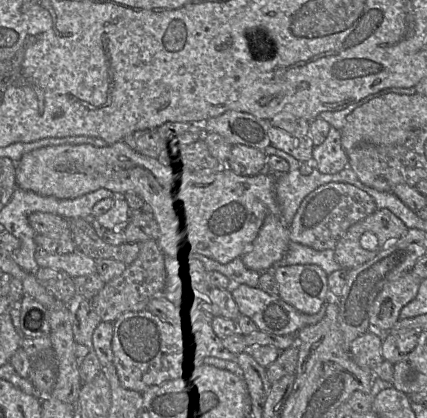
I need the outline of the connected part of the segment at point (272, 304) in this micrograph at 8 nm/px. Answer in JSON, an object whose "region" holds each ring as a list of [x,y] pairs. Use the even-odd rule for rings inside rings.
{"region":[[[241,284],[231,291],[241,315],[249,317],[259,331],[274,335],[296,335],[306,324],[320,321],[325,302],[320,311],[308,315],[283,301],[279,295],[269,295],[259,287]]]}

